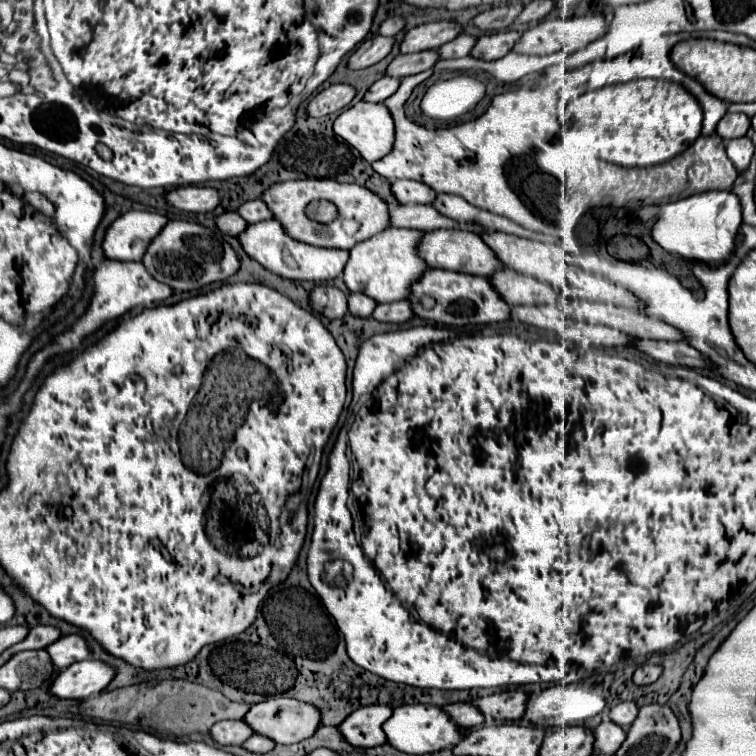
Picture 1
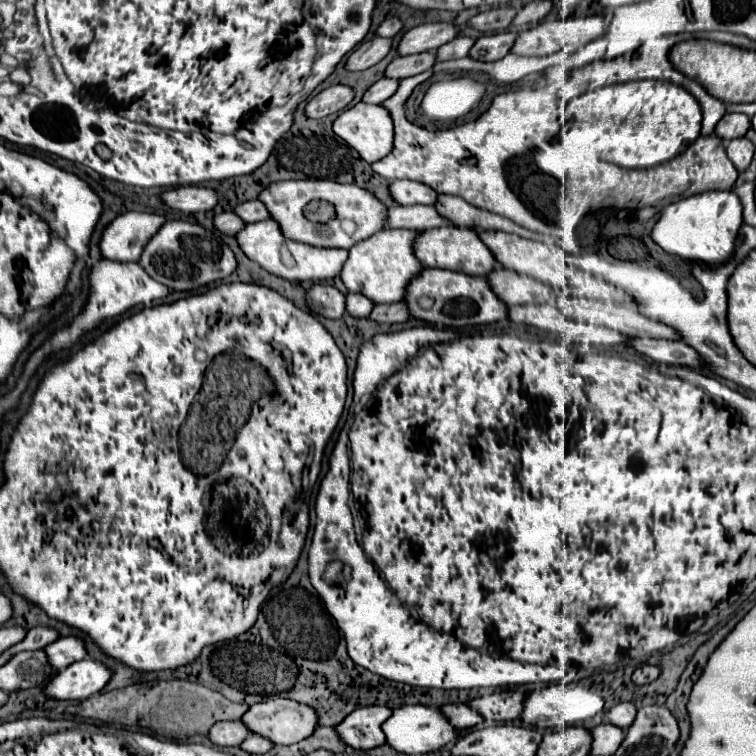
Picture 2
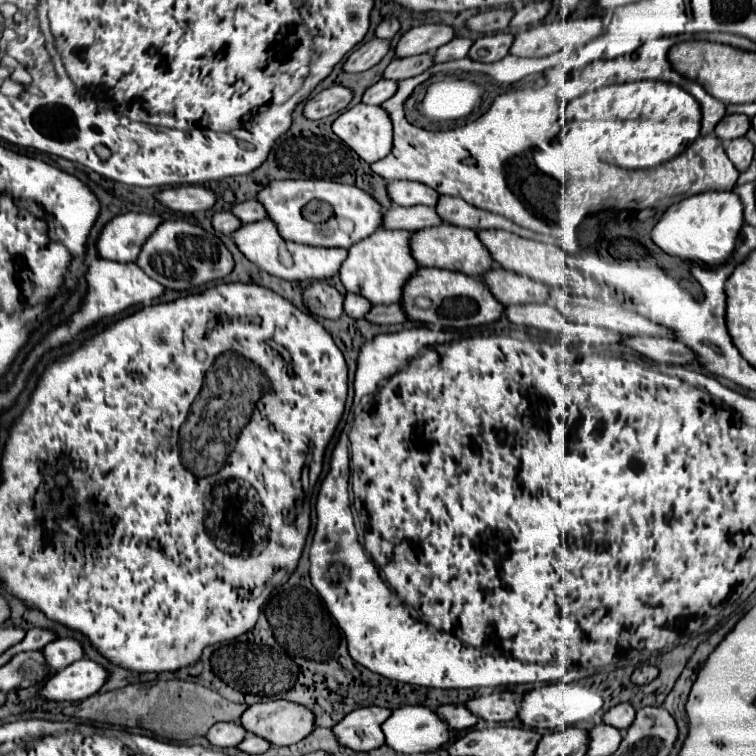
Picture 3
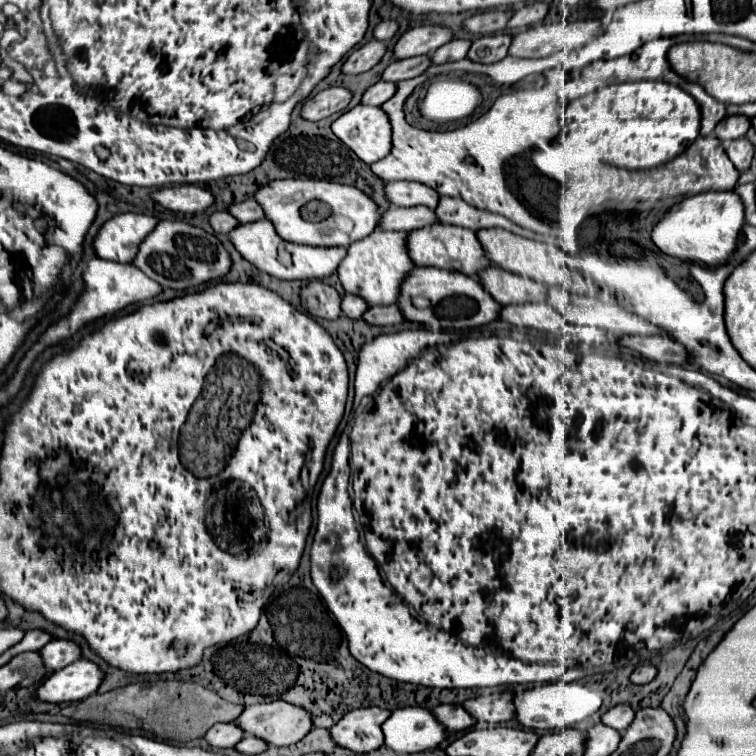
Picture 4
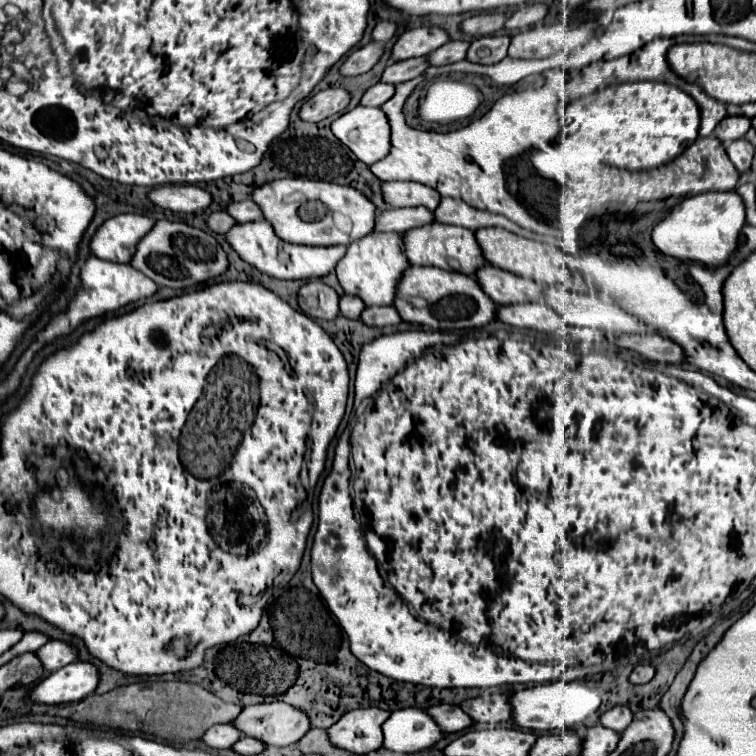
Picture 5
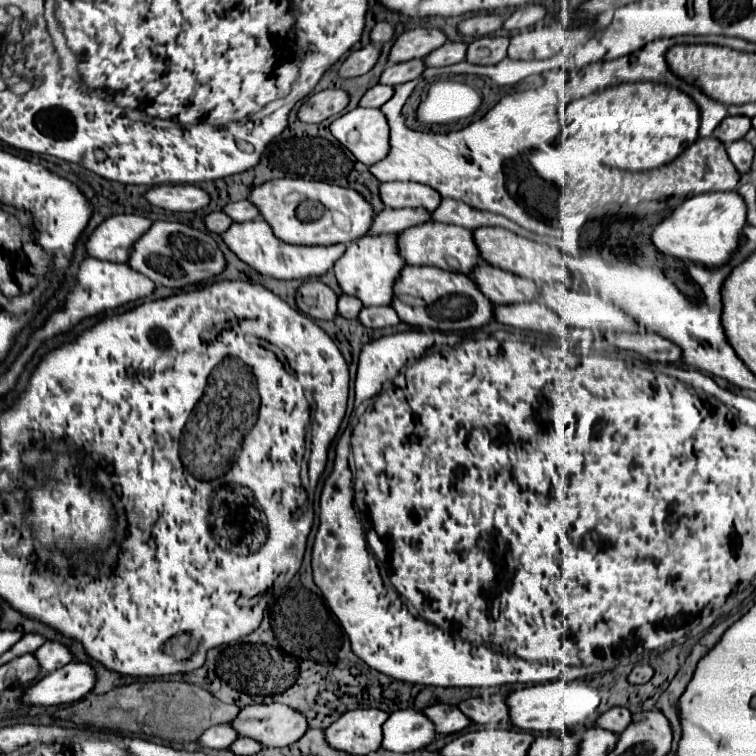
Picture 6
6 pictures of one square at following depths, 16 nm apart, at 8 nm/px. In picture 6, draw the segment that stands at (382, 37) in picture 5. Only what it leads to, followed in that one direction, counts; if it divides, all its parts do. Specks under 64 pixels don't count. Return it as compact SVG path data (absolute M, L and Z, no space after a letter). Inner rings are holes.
M378 22L370 32L370 40L372 40L372 44L384 44L392 38L392 34L394 34L394 28L390 24Z

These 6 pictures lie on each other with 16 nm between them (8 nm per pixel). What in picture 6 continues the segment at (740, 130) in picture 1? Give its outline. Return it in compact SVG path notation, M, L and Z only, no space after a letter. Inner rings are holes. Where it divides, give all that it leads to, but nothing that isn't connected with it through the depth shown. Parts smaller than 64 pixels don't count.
M726 116L720 126L714 130L714 138L718 138L724 144L736 142L746 136L746 132L752 128L750 118L746 116Z

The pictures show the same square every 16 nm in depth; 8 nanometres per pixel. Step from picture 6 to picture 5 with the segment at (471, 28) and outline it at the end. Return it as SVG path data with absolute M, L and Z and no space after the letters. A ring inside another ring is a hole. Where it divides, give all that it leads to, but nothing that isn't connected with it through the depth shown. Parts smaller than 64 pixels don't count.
M488 12L488 14L476 14L472 18L462 20L460 30L468 36L488 36L500 28L504 28L506 16L498 14L498 12Z

